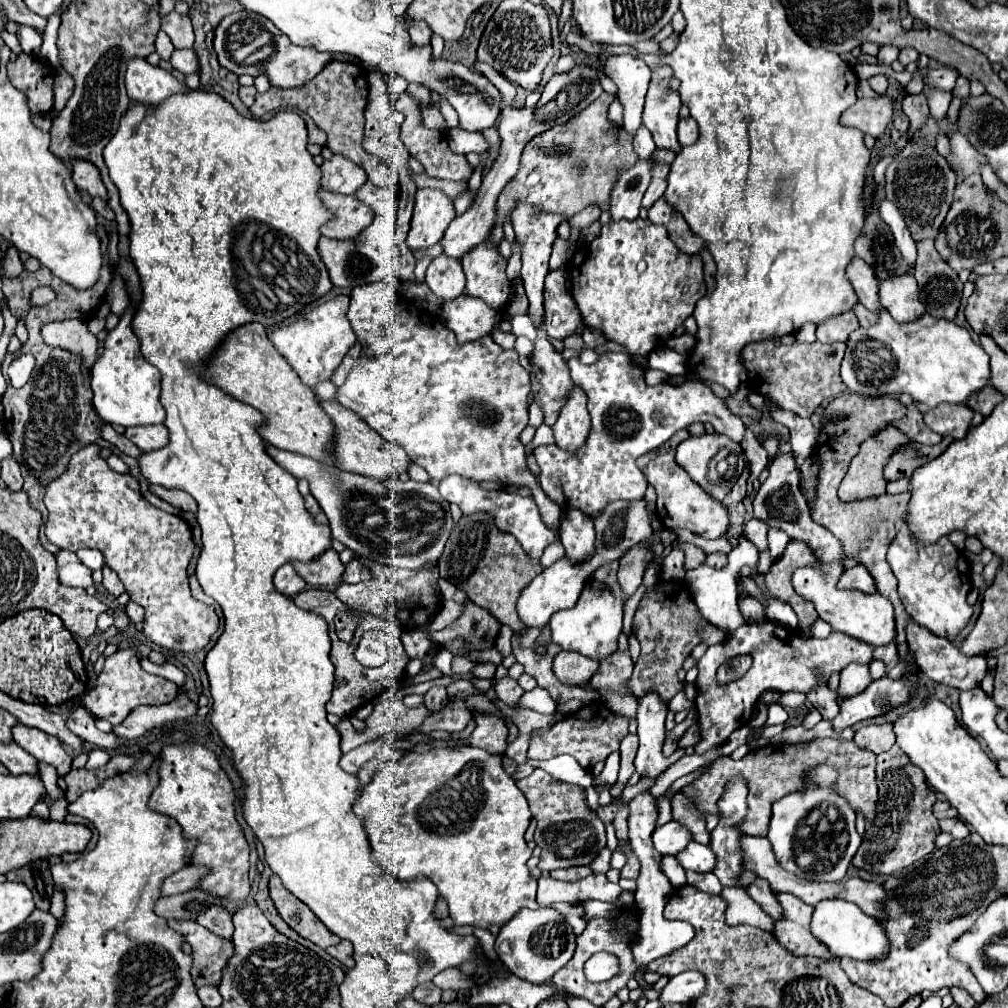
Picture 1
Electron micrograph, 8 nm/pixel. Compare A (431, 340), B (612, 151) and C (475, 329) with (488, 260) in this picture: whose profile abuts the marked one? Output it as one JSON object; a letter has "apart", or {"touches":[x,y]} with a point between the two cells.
{"A":"apart","B":{"touches":[492,244]},"C":{"touches":[483,302]}}

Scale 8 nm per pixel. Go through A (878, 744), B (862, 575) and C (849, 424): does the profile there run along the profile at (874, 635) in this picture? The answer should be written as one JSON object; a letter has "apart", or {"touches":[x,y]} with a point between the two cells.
{"A":"apart","B":{"touches":[852,588]},"C":{"touches":[893,610]}}

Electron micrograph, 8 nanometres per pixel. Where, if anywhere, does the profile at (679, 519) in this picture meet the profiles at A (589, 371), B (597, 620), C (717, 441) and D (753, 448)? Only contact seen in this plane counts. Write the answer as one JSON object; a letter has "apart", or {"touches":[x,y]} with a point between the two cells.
{"A":{"touches":[645,477]},"B":"apart","C":{"touches":[694,480]},"D":"apart"}

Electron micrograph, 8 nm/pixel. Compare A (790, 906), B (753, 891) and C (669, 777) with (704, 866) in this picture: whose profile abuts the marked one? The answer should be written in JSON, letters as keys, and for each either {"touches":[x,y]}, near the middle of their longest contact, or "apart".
{"A":"apart","B":"apart","C":"apart"}

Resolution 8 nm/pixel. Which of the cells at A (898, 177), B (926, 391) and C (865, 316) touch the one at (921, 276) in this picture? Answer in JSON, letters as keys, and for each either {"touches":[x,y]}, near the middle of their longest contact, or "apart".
{"A":{"touches":[926,239]},"B":{"touches":[938,316]},"C":"apart"}

